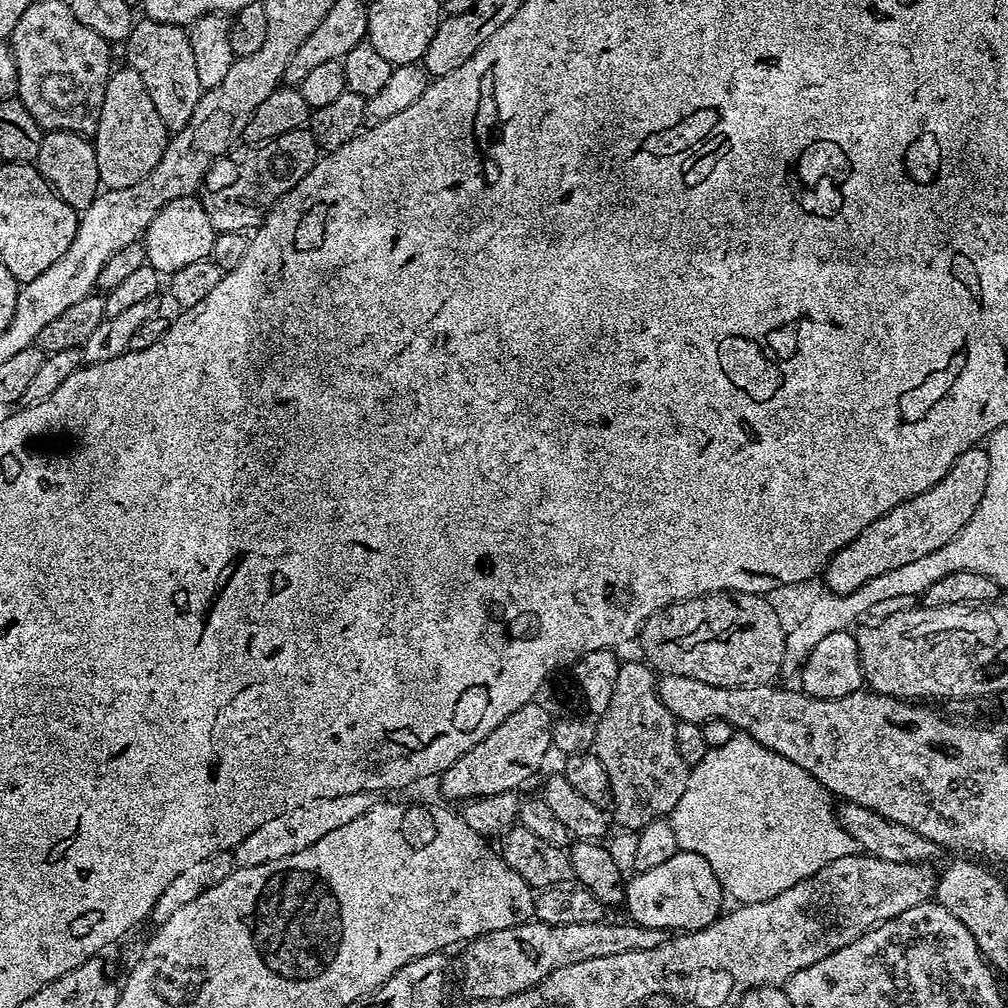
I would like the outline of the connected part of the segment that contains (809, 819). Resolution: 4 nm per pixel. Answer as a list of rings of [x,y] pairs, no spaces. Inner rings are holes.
[[[733,734],[730,742],[709,748],[702,762],[691,765],[686,790],[674,806],[672,829],[682,852],[702,854],[720,877],[725,893],[740,904],[773,900],[782,890],[790,890],[798,882],[810,878],[834,858],[857,855],[854,838],[840,824],[833,797],[790,758],[758,743],[750,735]]]

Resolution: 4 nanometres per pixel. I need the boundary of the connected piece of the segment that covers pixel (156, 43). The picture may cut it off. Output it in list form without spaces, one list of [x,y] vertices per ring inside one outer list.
[[[140,18],[133,23],[132,33],[123,48],[128,55],[127,67],[138,70],[167,131],[172,134],[181,132],[186,122],[190,122],[190,114],[194,114],[194,106],[198,106],[202,95],[187,31],[179,24],[159,24]]]

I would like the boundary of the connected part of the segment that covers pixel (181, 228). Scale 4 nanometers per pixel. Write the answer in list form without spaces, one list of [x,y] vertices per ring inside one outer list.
[[[193,194],[174,198],[150,222],[144,232],[142,243],[145,248],[147,264],[161,274],[171,274],[182,270],[182,266],[191,266],[193,262],[209,259],[212,247],[218,235],[217,225],[214,223],[213,213],[204,206],[203,199]]]

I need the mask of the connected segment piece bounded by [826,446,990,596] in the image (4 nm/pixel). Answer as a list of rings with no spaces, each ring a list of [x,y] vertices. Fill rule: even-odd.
[[[977,446],[963,452],[950,466],[950,470],[929,492],[918,494],[887,512],[882,518],[870,522],[866,530],[858,534],[842,550],[832,555],[826,565],[827,591],[836,596],[858,590],[870,578],[894,570],[894,566],[906,566],[918,562],[934,550],[942,550],[974,518],[982,494],[986,494],[986,482],[990,478],[990,458],[987,447]]]

